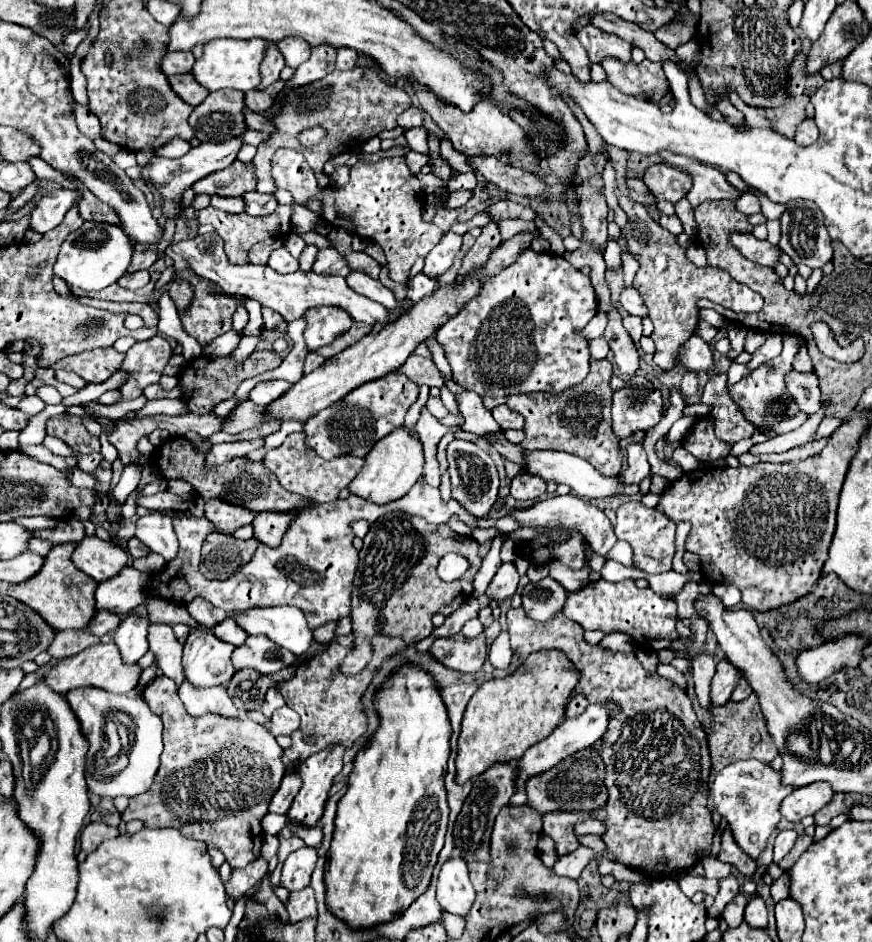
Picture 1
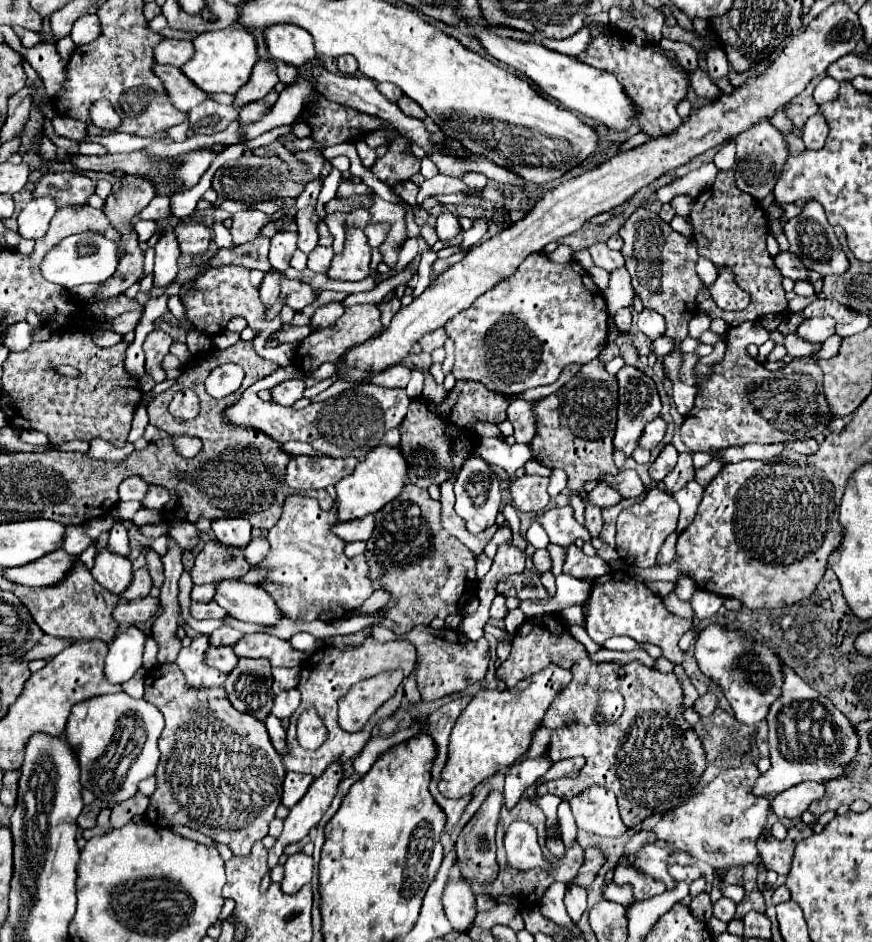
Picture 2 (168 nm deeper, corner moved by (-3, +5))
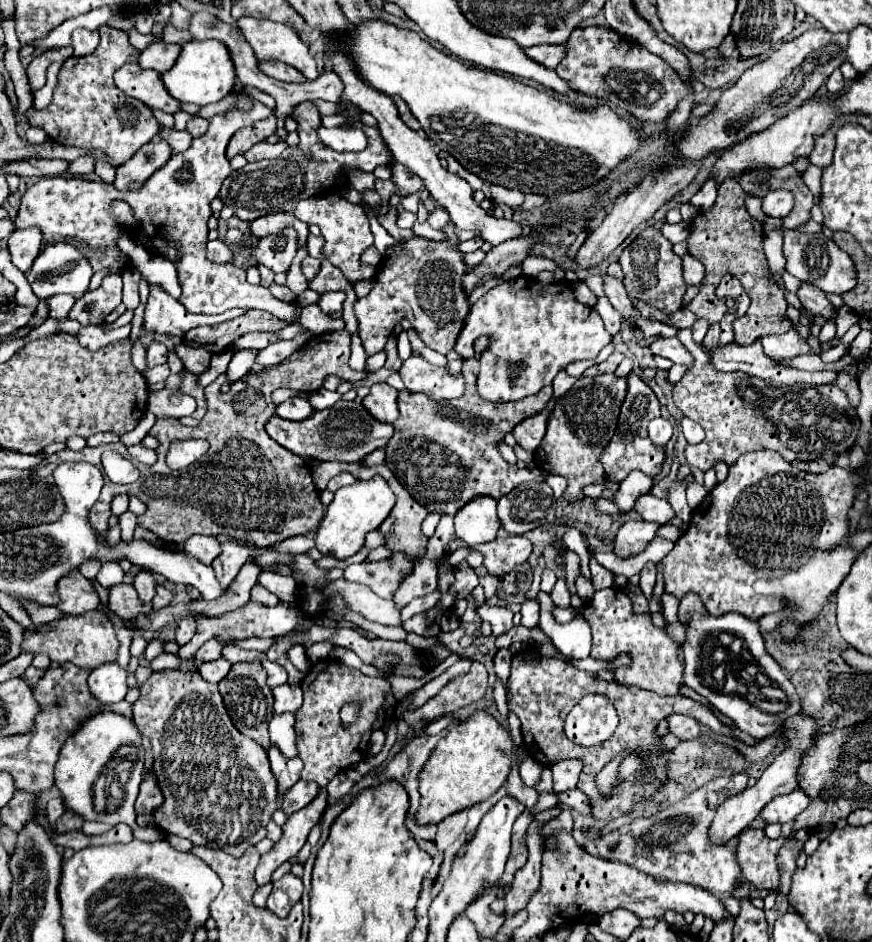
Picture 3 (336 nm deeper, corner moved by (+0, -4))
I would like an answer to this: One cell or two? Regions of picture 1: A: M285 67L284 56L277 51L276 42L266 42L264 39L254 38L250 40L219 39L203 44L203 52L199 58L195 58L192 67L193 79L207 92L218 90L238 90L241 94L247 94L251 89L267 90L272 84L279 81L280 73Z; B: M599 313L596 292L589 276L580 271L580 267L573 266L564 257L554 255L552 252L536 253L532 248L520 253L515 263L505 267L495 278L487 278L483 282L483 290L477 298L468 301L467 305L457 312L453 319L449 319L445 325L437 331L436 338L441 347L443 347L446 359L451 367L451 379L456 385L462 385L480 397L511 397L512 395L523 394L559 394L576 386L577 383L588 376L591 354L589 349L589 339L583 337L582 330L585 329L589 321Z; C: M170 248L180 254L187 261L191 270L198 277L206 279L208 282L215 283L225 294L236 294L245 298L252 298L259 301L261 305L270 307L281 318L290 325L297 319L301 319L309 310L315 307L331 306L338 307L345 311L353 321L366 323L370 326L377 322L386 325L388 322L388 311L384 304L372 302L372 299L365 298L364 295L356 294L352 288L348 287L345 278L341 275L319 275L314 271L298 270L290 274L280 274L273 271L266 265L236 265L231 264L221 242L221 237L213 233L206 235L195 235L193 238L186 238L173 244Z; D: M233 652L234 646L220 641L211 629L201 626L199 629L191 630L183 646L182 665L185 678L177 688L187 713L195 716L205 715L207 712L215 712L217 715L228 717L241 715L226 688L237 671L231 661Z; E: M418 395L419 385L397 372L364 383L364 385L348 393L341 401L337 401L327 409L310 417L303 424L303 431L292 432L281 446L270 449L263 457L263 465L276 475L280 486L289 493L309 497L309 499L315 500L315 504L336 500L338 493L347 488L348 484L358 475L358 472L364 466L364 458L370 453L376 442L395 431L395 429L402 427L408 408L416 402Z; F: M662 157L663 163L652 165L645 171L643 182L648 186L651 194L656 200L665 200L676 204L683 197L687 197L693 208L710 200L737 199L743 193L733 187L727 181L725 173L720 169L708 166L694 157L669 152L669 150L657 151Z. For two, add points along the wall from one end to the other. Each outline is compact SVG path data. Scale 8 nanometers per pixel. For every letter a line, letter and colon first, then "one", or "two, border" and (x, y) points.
A: two, border (267, 42), (259, 62), (259, 82), (256, 85), (257, 87)
B: one
C: one
D: two, border (184, 678), (195, 687), (215, 685), (223, 685), (225, 687)
E: two, border (303, 431), (304, 443), (325, 460), (342, 454), (352, 454), (363, 458)
F: two, border (664, 162), (682, 169), (690, 177), (691, 187), (686, 193), (687, 196)

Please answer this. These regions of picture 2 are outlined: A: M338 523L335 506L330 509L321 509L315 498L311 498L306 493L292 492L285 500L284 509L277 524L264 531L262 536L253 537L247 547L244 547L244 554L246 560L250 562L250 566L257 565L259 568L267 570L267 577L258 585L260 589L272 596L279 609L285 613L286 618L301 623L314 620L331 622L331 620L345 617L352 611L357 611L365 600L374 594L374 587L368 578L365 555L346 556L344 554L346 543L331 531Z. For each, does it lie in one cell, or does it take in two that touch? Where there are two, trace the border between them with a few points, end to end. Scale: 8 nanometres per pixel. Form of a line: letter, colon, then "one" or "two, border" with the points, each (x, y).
A: two, border (267, 531), (266, 540), (271, 546), (265, 556), (255, 564)

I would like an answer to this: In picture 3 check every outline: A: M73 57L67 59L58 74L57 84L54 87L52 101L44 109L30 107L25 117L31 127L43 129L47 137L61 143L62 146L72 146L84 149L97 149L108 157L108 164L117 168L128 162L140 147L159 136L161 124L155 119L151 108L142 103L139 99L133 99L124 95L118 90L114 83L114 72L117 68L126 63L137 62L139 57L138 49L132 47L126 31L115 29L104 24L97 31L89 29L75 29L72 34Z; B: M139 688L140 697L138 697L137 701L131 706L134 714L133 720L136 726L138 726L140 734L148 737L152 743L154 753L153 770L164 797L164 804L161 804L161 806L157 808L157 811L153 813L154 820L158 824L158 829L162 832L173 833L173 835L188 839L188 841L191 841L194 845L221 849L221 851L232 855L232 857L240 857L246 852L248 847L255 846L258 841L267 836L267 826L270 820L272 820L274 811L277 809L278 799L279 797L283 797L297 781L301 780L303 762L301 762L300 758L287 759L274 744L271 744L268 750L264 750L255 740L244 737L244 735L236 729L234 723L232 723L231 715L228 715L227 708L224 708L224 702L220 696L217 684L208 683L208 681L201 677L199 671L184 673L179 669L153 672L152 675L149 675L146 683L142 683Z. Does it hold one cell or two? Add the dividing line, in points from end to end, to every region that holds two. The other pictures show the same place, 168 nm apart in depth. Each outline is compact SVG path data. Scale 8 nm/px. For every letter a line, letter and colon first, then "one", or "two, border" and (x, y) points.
A: two, border (98, 30), (100, 38), (93, 51), (84, 56), (73, 56)
B: two, border (267, 750), (267, 759), (270, 770), (276, 779), (276, 789), (279, 796)

